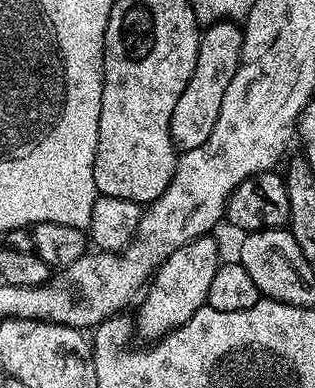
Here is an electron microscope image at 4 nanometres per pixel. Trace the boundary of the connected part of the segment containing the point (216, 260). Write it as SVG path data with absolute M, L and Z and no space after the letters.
M212 234L201 235L195 241L175 249L171 257L161 262L144 292L145 300L135 314L135 331L138 336L142 335L148 341L162 339L208 304L211 281L223 262L221 251L213 238Z

